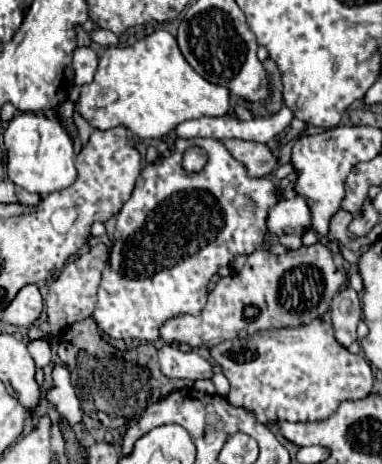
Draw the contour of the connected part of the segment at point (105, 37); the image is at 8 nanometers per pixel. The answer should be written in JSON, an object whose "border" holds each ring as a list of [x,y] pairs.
{"border":[[[93,29],[93,31],[89,31],[89,37],[91,37],[91,41],[95,41],[103,47],[109,47],[109,45],[117,43],[117,37],[107,29]]]}

